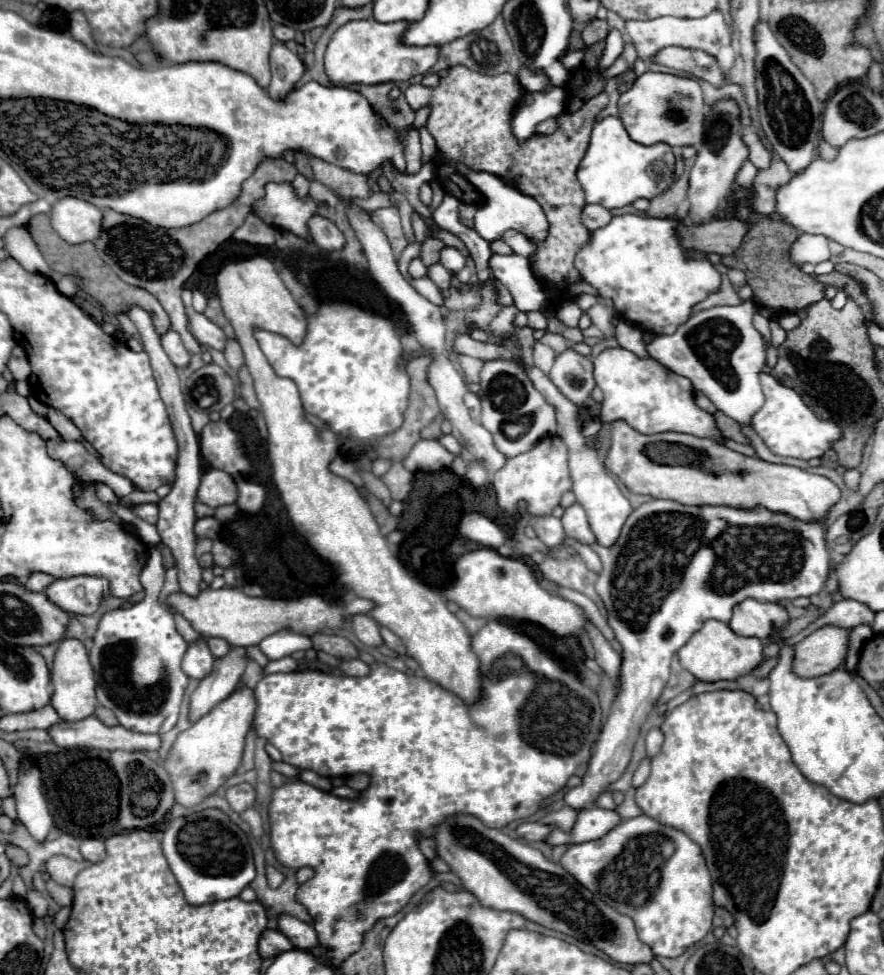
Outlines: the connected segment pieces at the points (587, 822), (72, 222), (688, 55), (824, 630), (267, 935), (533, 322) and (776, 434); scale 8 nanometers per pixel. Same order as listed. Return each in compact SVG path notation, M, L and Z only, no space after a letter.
M587 807L579 813L577 823L571 833L565 833L561 829L553 829L547 837L549 845L569 845L569 843L583 843L591 839L599 839L607 831L611 831L617 823L621 823L621 817L617 811L599 809L599 807Z
M59 199L51 209L51 225L67 243L97 241L103 211L83 199Z
M665 47L665 49L657 51L657 55L653 55L653 61L659 65L675 67L679 71L687 71L693 77L705 79L715 87L723 85L723 81L725 81L723 71L715 63L715 59L711 55L707 55L705 51L687 49L687 47Z
M821 627L795 645L793 673L799 677L819 677L837 669L847 655L849 629Z
M267 929L267 931L263 931L263 935L259 939L259 953L263 959L277 957L281 951L291 951L291 949L293 949L293 945L279 931Z
M529 311L527 313L527 325L531 329L547 329L547 317L541 311Z
M761 373L761 385L765 393L765 405L755 413L751 427L775 455L807 461L813 457L821 457L831 447L831 443L841 437L841 429L833 421L817 419L815 413L803 403L803 399L793 389L781 385L775 377Z

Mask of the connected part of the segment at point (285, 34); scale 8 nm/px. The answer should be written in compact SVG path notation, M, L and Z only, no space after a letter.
M275 25L275 27L273 27L273 35L275 35L275 39L277 39L277 41L285 43L285 41L295 39L295 29L285 27L285 25Z

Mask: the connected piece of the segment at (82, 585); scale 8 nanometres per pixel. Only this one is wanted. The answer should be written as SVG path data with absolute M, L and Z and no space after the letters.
M101 577L57 579L45 593L55 605L71 615L93 615L109 597L109 581Z

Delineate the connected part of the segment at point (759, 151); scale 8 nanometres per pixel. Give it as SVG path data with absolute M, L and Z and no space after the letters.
M745 133L743 141L749 147L749 159L757 169L765 169L769 167L769 159L773 159L773 151L769 151L761 139L761 135L757 133Z

